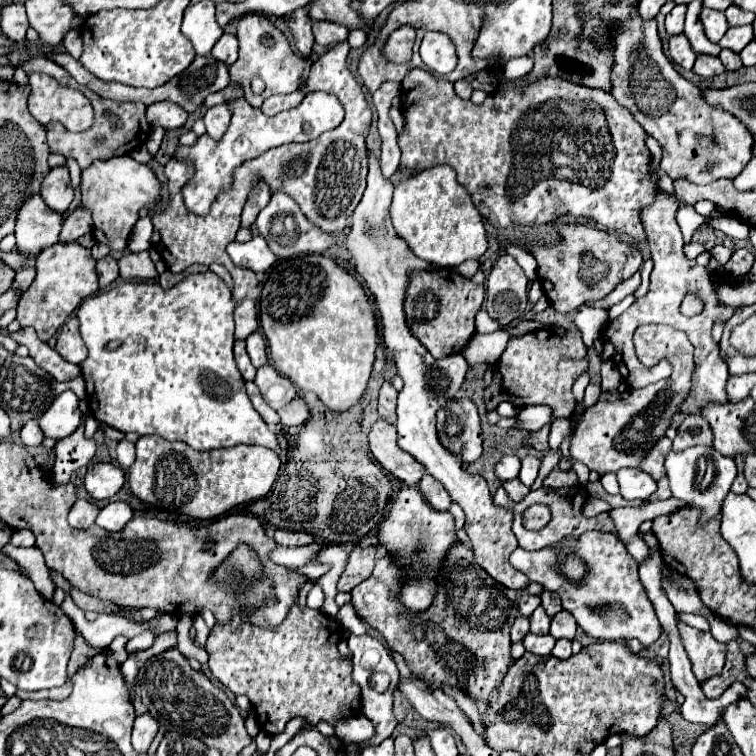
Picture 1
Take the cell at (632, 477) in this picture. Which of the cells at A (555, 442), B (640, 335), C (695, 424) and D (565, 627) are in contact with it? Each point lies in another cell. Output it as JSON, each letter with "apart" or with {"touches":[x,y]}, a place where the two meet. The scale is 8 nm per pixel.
{"A":"apart","B":{"touches":[626,467]},"C":"apart","D":"apart"}

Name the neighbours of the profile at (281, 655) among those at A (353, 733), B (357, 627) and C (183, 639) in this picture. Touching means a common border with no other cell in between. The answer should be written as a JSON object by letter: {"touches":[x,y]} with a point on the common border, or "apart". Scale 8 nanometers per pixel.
{"A":{"touches":[347,717]},"B":{"touches":[340,625]},"C":{"touches":[207,655]}}

